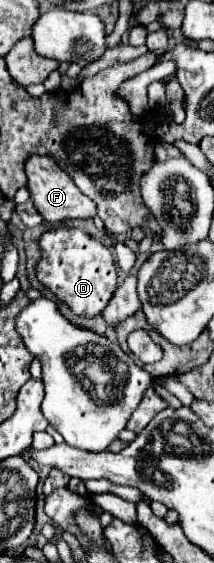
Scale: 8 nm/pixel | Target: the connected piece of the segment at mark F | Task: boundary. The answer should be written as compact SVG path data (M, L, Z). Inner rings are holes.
M32 155L26 161L26 187L30 191L30 199L34 201L36 209L48 223L60 223L64 219L90 219L96 217L96 203L86 197L74 181L70 181L70 175L58 167L58 163L52 157L42 157L42 155Z

